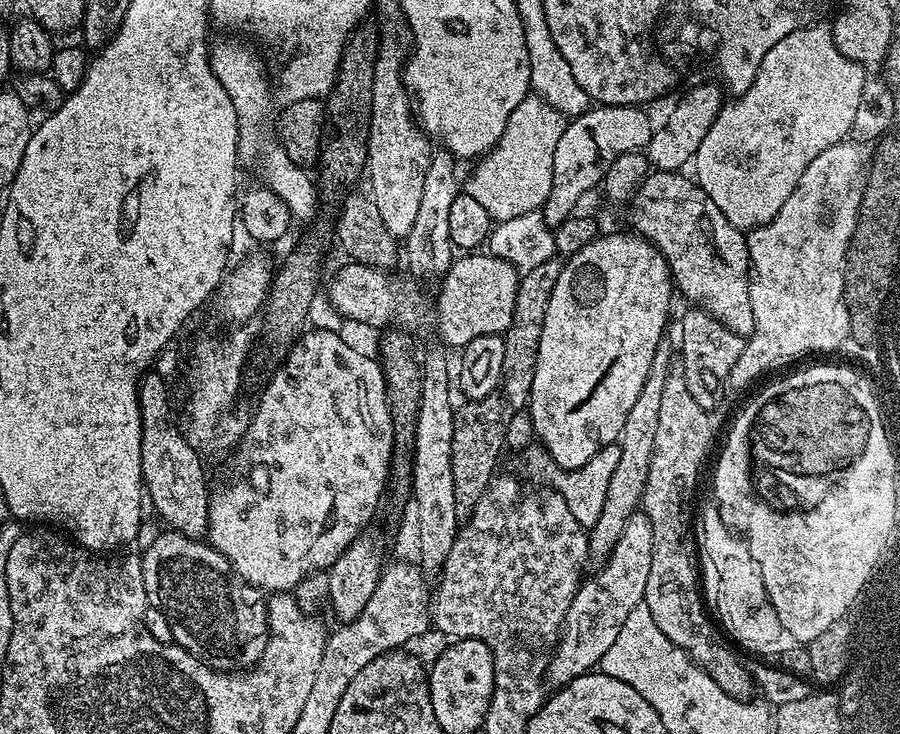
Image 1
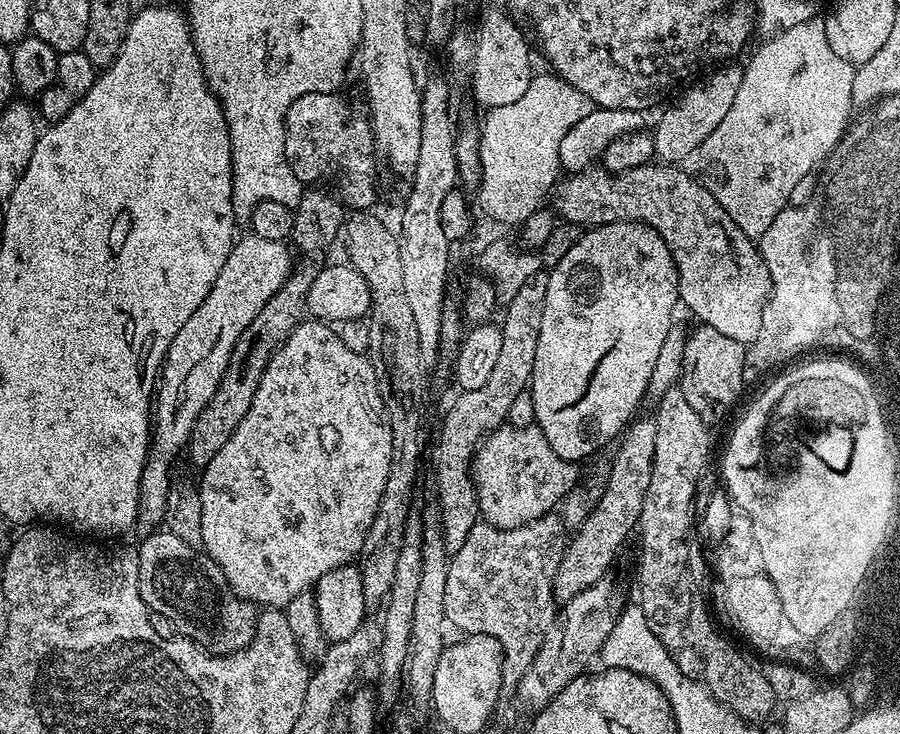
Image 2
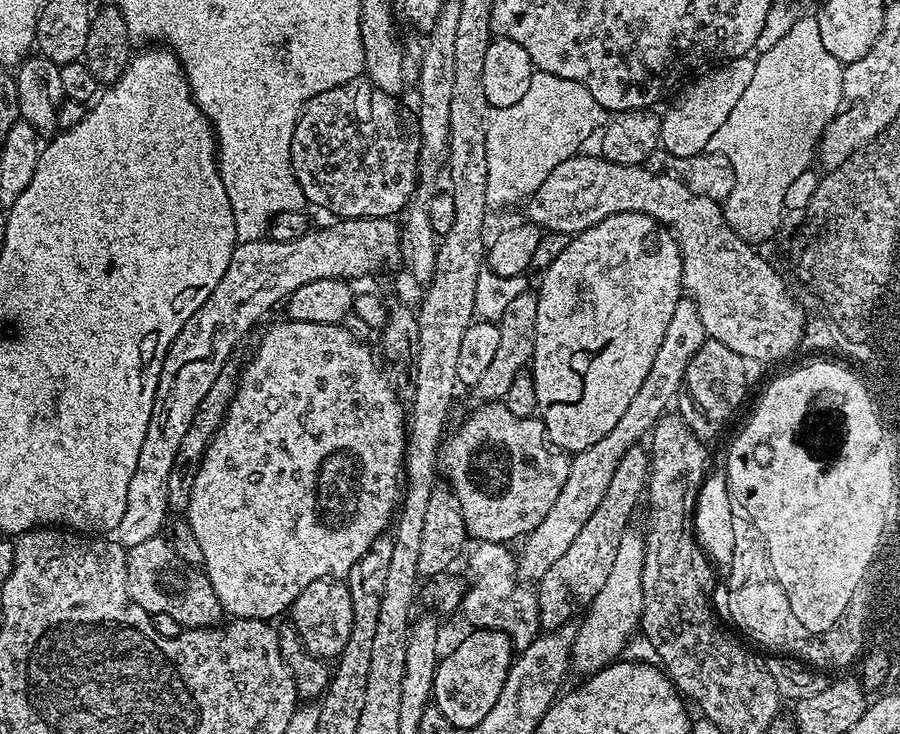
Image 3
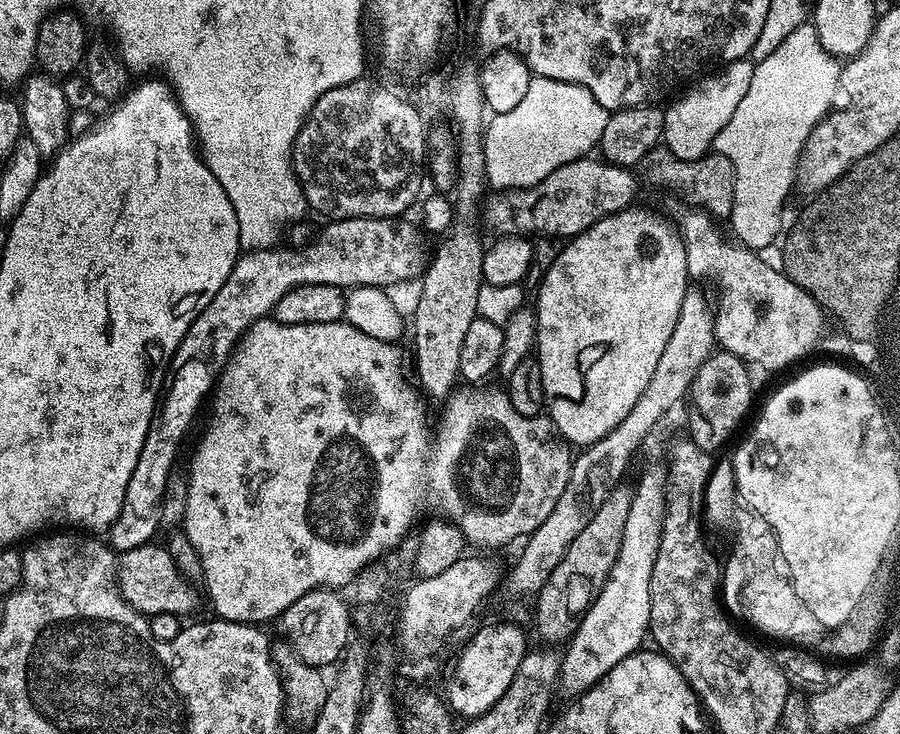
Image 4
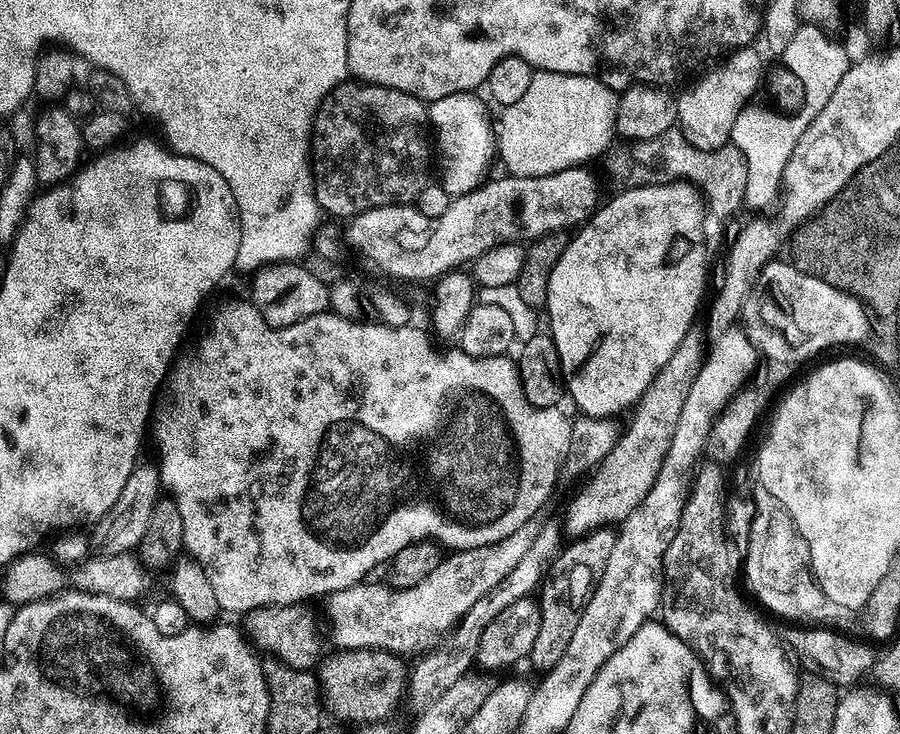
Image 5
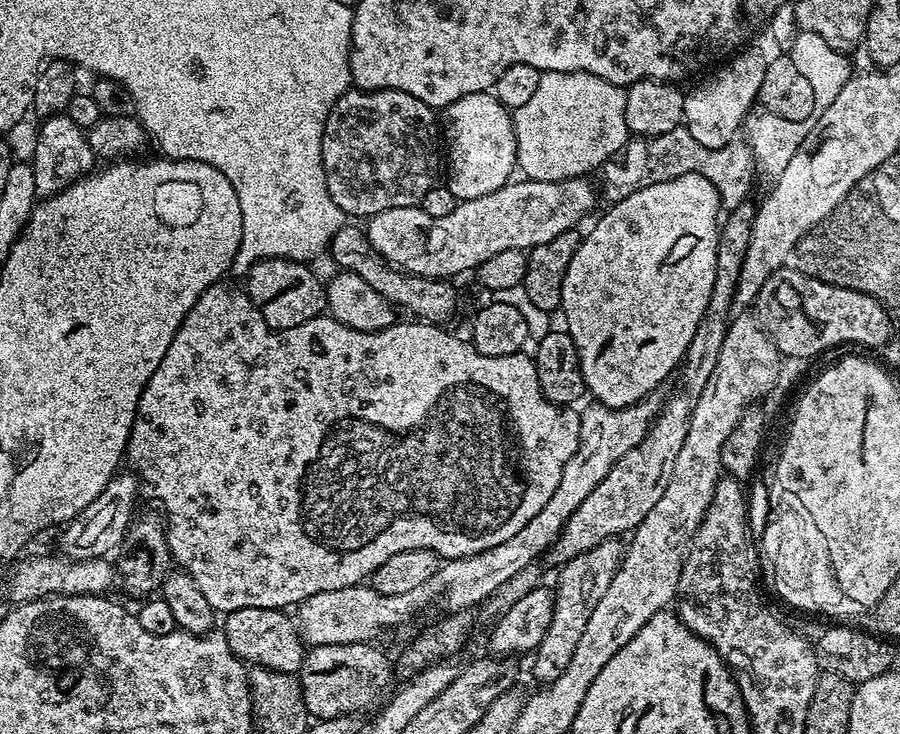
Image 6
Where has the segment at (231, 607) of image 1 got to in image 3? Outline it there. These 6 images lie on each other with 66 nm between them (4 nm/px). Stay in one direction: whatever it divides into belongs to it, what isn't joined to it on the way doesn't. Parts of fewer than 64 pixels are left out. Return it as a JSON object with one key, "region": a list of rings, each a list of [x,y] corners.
{"region":[[[163,535],[146,538],[146,542],[127,549],[127,553],[128,593],[142,610],[150,614],[170,614],[184,630],[210,628],[225,619],[224,607],[218,602],[218,594],[214,594],[214,586],[210,586],[210,578],[199,567],[184,562]]]}

